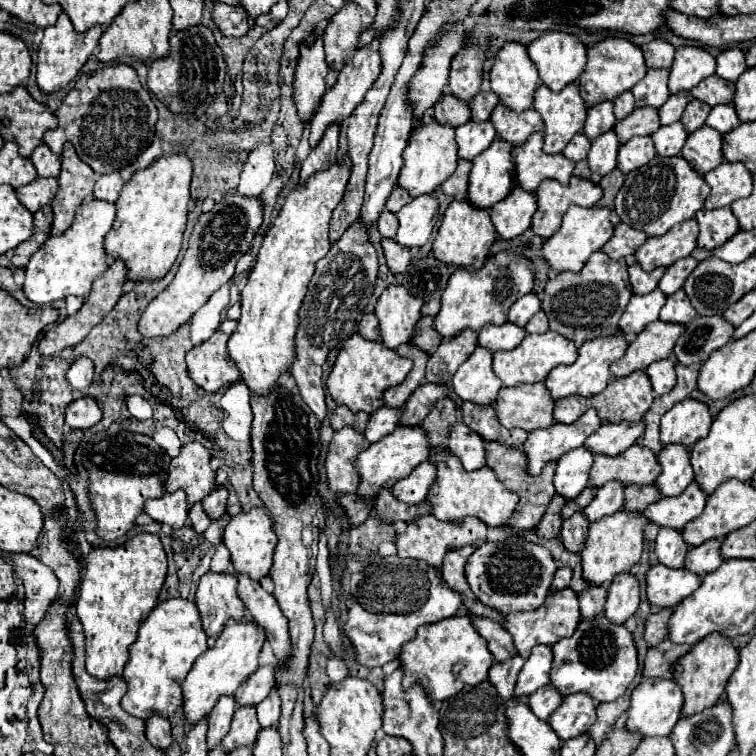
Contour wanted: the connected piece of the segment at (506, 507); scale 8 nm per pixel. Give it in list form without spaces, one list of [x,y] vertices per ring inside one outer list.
[[[432,447],[432,463],[436,465],[436,483],[432,483],[426,501],[432,505],[432,515],[440,521],[460,521],[464,517],[478,517],[490,527],[506,529],[506,521],[512,517],[518,503],[518,495],[508,491],[490,467],[480,467],[476,471],[464,471],[460,459],[450,451],[436,451]]]

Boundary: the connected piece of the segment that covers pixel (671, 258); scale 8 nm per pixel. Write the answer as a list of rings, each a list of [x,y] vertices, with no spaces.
[[[694,219],[678,223],[662,237],[650,237],[646,243],[636,249],[636,263],[644,271],[652,271],[654,267],[670,267],[680,257],[688,257],[696,247],[698,227]]]

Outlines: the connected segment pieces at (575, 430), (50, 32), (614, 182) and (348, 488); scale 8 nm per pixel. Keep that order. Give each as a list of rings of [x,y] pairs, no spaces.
[[[588,409],[580,419],[570,425],[554,423],[552,427],[528,433],[522,451],[526,453],[526,473],[540,475],[548,461],[558,461],[564,453],[582,447],[584,441],[600,427],[600,417],[594,409]]]
[[[62,13],[56,21],[56,25],[44,29],[42,45],[38,49],[38,69],[36,69],[36,83],[44,93],[56,93],[64,89],[82,69],[82,65],[88,61],[88,57],[98,47],[98,39],[102,35],[102,27],[92,27],[86,33],[76,33],[68,15]]]
[[[614,169],[612,173],[608,173],[606,177],[600,179],[600,187],[604,189],[604,197],[596,203],[596,207],[614,207],[614,197],[618,193],[618,189],[624,183],[624,173],[620,173],[618,169]]]
[[[342,427],[334,433],[326,453],[326,475],[332,493],[356,493],[360,477],[356,475],[354,459],[364,447],[368,447],[368,441],[352,427]]]

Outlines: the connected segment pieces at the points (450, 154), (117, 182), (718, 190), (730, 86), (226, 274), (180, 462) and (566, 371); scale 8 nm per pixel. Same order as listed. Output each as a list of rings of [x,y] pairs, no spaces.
[[[428,121],[414,131],[414,135],[408,141],[408,147],[404,149],[404,167],[398,177],[398,187],[404,187],[410,193],[410,197],[434,193],[436,187],[440,187],[440,183],[454,173],[456,163],[458,147],[454,139],[454,129],[436,121]]]
[[[110,173],[110,175],[102,175],[98,179],[98,183],[94,185],[94,199],[100,201],[108,201],[108,203],[116,203],[120,189],[122,189],[122,179],[118,173]]]
[[[724,161],[712,173],[706,173],[704,181],[710,185],[710,195],[704,203],[706,209],[730,205],[752,193],[752,173],[742,163]]]
[[[710,75],[708,79],[700,81],[692,91],[692,97],[708,103],[710,107],[722,105],[722,103],[732,103],[732,95],[734,95],[734,83],[728,83],[716,75]]]
[[[228,193],[224,199],[208,213],[202,213],[192,229],[188,249],[174,275],[172,283],[148,305],[142,313],[138,331],[142,339],[162,339],[176,333],[206,301],[208,297],[228,283],[234,275],[238,259],[252,245],[256,229],[262,225],[262,201],[242,197],[238,193]]]
[[[200,443],[184,445],[180,455],[174,457],[170,463],[170,473],[166,479],[166,493],[174,493],[178,489],[184,489],[188,505],[192,507],[194,503],[202,501],[214,487],[216,487],[216,473],[210,469],[210,453]]]
[[[622,333],[614,335],[614,337],[600,337],[600,339],[592,339],[588,343],[584,343],[578,351],[578,359],[572,365],[560,365],[554,367],[548,377],[544,379],[544,385],[548,387],[552,399],[562,399],[562,397],[570,397],[570,395],[580,395],[580,397],[594,397],[598,393],[602,393],[606,389],[606,385],[610,383],[612,375],[610,375],[610,365],[620,359],[626,353],[628,341],[624,339]]]

